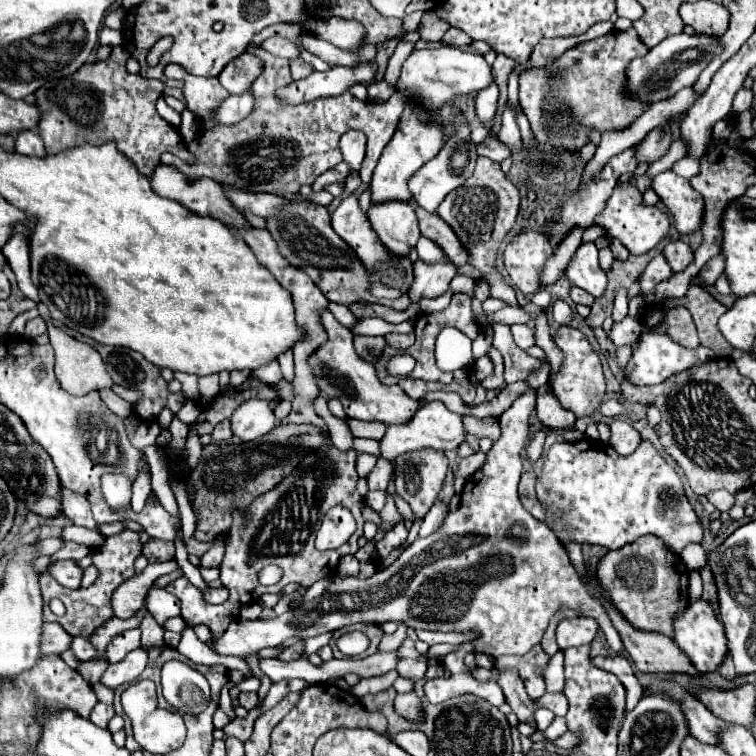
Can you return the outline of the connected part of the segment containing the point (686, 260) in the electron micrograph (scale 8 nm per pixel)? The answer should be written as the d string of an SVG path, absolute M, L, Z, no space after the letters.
M672 241L672 243L668 243L664 247L664 255L666 255L672 271L684 271L692 263L692 259L694 259L692 249L684 241Z

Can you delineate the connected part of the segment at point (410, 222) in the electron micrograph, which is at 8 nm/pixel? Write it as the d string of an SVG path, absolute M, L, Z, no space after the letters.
M372 203L368 209L368 219L394 255L408 255L420 237L412 203Z

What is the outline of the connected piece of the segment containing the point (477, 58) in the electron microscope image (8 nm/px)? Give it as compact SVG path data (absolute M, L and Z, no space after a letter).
M440 45L434 49L414 49L408 55L408 59L402 65L398 89L402 93L414 95L422 107L426 107L430 113L436 113L452 97L476 93L476 91L488 87L492 81L494 81L492 69L484 61L482 55L462 51L462 49L450 47L450 45Z

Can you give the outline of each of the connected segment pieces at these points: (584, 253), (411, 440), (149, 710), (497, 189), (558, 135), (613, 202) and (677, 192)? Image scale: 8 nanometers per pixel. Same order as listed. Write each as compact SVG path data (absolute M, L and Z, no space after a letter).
M584 243L578 247L574 259L568 265L566 277L572 285L586 289L594 299L600 299L606 291L606 273L598 267L598 249L594 243Z
M430 401L426 405L422 405L416 415L412 417L412 421L408 421L406 425L394 425L388 427L384 439L380 441L380 451L384 459L396 459L402 453L408 451L416 451L416 449L436 449L436 451L452 451L456 449L460 443L464 443L466 439L466 429L462 425L462 417L458 413L452 413L446 409L446 405L442 401Z
M145 679L137 684L130 685L122 693L122 707L124 707L126 715L130 717L132 727L134 727L134 737L144 751L166 755L166 753L178 749L184 743L186 727L184 727L182 716L176 711L174 713L158 705L156 685L153 681Z
M478 157L476 161L476 169L474 175L460 185L458 189L450 191L444 201L438 205L436 213L452 227L452 231L458 235L462 247L466 245L466 251L470 251L470 259L468 263L480 271L484 271L484 277L490 283L490 293L496 299L504 299L506 303L510 303L510 307L518 307L516 301L516 293L510 285L506 285L502 281L502 277L494 271L494 259L496 259L496 251L504 239L504 235L512 229L512 225L516 223L516 215L518 215L518 205L520 205L520 191L518 187L502 173L500 165L486 159L486 157Z
M614 29L608 35L568 49L558 61L544 69L524 71L520 75L520 105L536 139L554 147L580 149L590 141L590 129L602 133L628 127L646 111L648 103L638 103L626 93L624 71L632 59L646 53L648 47L638 39L636 29Z
M620 181L616 183L610 199L606 201L604 211L594 219L594 225L602 227L608 237L618 239L632 255L642 255L648 253L652 247L656 247L670 229L668 215L660 207L648 207L642 203L642 193L632 181Z
M664 171L654 177L652 189L672 213L682 235L692 235L702 227L702 195L692 189L688 179L678 177L674 171Z

